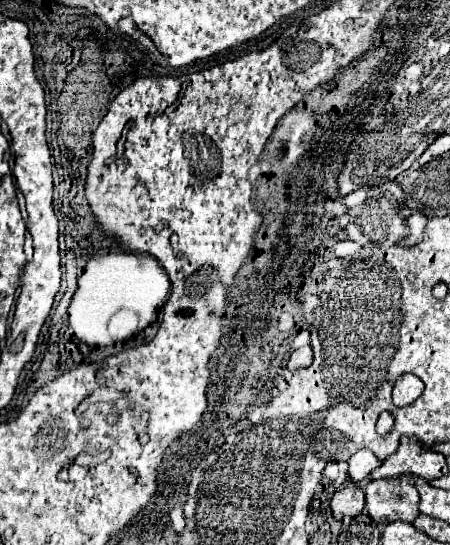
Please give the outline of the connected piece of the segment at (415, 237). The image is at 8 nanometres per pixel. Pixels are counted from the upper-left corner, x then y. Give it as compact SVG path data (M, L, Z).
M410 214L406 218L406 226L410 228L410 234L402 240L398 240L400 246L412 246L418 244L422 240L422 232L424 232L424 224L426 224L426 216L424 214Z

